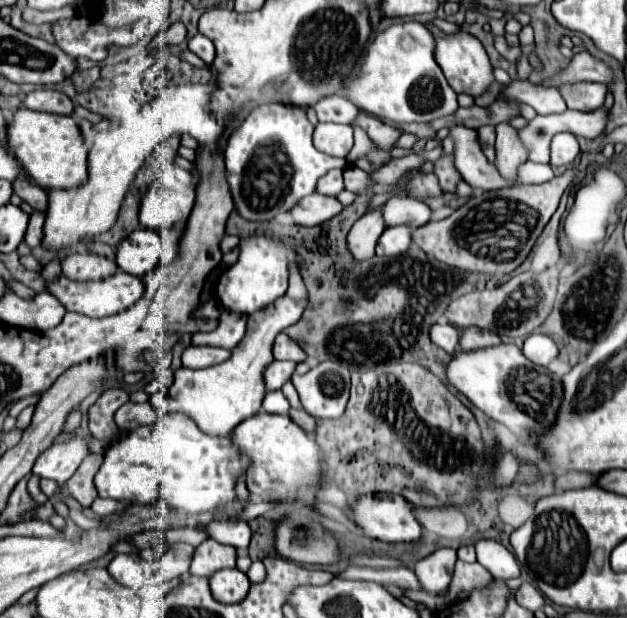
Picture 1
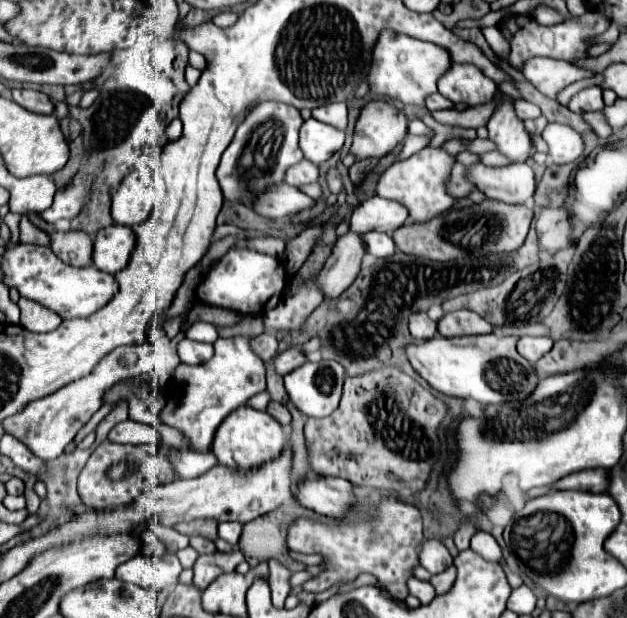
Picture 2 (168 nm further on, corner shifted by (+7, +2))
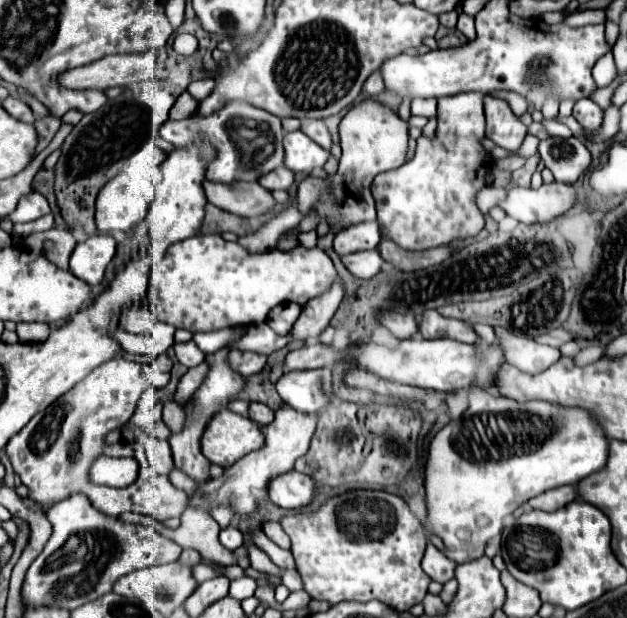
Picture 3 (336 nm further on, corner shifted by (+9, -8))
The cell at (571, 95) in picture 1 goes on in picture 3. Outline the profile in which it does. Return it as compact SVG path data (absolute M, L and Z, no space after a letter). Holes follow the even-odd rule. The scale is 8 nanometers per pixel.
M580 99L576 105L574 105L574 113L572 113L578 123L586 129L586 131L594 131L602 125L602 115L604 111L590 99Z

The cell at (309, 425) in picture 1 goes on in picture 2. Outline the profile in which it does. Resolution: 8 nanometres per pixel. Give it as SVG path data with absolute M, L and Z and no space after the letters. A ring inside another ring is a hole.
M270 401L266 411L268 411L272 417L276 417L276 421L278 421L280 425L290 425L290 421L292 421L292 417L290 417L288 409L286 409L284 405L280 405L278 401Z

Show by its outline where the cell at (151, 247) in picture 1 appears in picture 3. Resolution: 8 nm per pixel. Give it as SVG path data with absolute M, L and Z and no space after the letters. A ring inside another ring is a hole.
M92 235L84 243L78 243L70 257L70 271L96 287L102 283L106 267L116 255L116 239L110 235Z

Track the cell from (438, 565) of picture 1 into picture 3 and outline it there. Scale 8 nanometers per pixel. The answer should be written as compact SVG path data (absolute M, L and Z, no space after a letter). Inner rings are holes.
M428 543L422 559L422 569L432 581L438 581L438 583L450 581L454 577L454 567L456 567L454 561L450 561L442 551L438 551L432 543Z

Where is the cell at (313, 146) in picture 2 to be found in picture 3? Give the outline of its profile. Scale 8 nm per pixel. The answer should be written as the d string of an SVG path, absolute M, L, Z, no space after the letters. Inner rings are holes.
M294 131L284 135L284 165L294 173L312 173L322 169L330 157L330 151L312 141L306 133Z

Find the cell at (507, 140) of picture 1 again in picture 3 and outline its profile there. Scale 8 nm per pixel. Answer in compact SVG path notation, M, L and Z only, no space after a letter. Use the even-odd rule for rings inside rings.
M490 95L484 99L484 113L486 137L506 151L516 151L526 137L526 125L510 111L502 99L494 99Z

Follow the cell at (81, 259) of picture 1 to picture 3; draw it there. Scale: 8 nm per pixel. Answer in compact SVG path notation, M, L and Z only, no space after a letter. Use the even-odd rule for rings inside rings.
M50 229L44 233L32 233L24 239L24 243L28 251L32 251L34 255L44 255L50 263L66 271L70 269L68 265L70 255L74 247L78 245L70 231L58 231L58 229Z

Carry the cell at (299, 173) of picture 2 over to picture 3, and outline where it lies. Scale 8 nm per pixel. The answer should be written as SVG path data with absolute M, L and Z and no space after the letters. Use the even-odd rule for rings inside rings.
M278 167L278 171L264 175L258 183L270 191L276 191L276 189L290 189L294 185L294 181L296 181L294 171L290 171L288 167Z

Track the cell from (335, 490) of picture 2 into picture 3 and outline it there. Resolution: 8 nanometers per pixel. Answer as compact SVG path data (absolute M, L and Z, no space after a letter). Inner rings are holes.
M290 471L276 477L268 487L270 499L282 509L308 507L316 495L316 481L304 473Z

